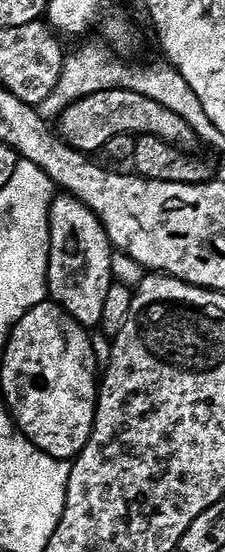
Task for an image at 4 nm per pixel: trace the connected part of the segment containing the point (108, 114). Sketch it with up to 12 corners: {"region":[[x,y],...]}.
{"region":[[132,86],[76,98],[58,135],[85,154],[153,136],[181,150],[185,119]]}

